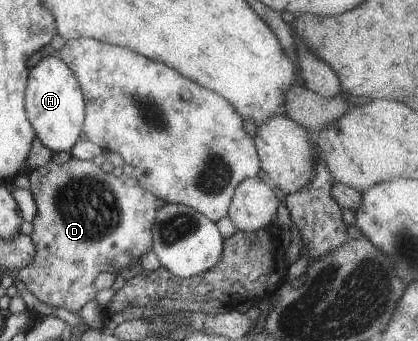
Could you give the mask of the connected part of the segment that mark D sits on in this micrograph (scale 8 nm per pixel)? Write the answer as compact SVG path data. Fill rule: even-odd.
M75 157L64 164L48 162L29 171L27 177L36 206L29 236L34 246L34 257L28 266L17 271L16 278L38 301L77 315L86 302L96 297L94 279L100 272L118 273L122 268L139 262L140 257L151 250L150 226L163 202L140 188L131 173L113 176L102 172L92 161L84 162Z

